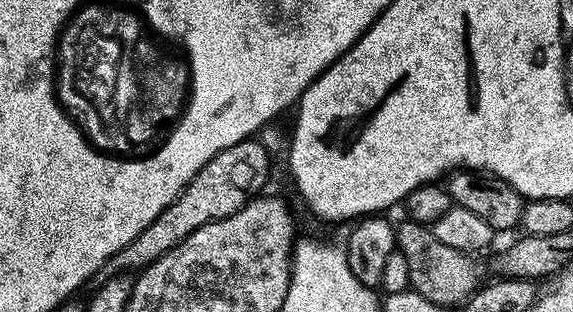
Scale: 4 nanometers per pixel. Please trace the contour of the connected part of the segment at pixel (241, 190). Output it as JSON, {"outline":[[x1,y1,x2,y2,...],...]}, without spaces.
{"outline":[[255,137,243,139,237,145,217,153,187,182,187,188,148,227,137,233,132,243,125,245,125,249,118,251,104,265,102,274,110,277,116,273,131,273,148,267,166,251,185,241,185,237,189,237,189,233,201,225,229,217,249,200,256,198,266,188,263,186,271,175,271,155,257,140]]}

